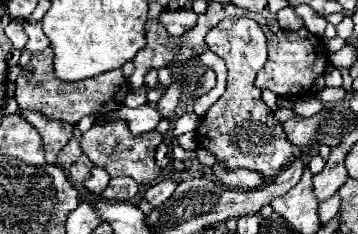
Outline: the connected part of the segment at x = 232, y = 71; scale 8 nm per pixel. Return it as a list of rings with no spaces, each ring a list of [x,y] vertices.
[[[230,17],[210,29],[206,35],[206,45],[226,61],[228,87],[202,117],[196,131],[198,145],[216,155],[218,163],[228,169],[244,167],[264,175],[266,179],[274,179],[292,163],[290,157],[294,155],[294,147],[286,139],[282,125],[274,119],[272,109],[262,101],[260,89],[254,87],[254,77],[266,63],[266,35],[254,19]]]

